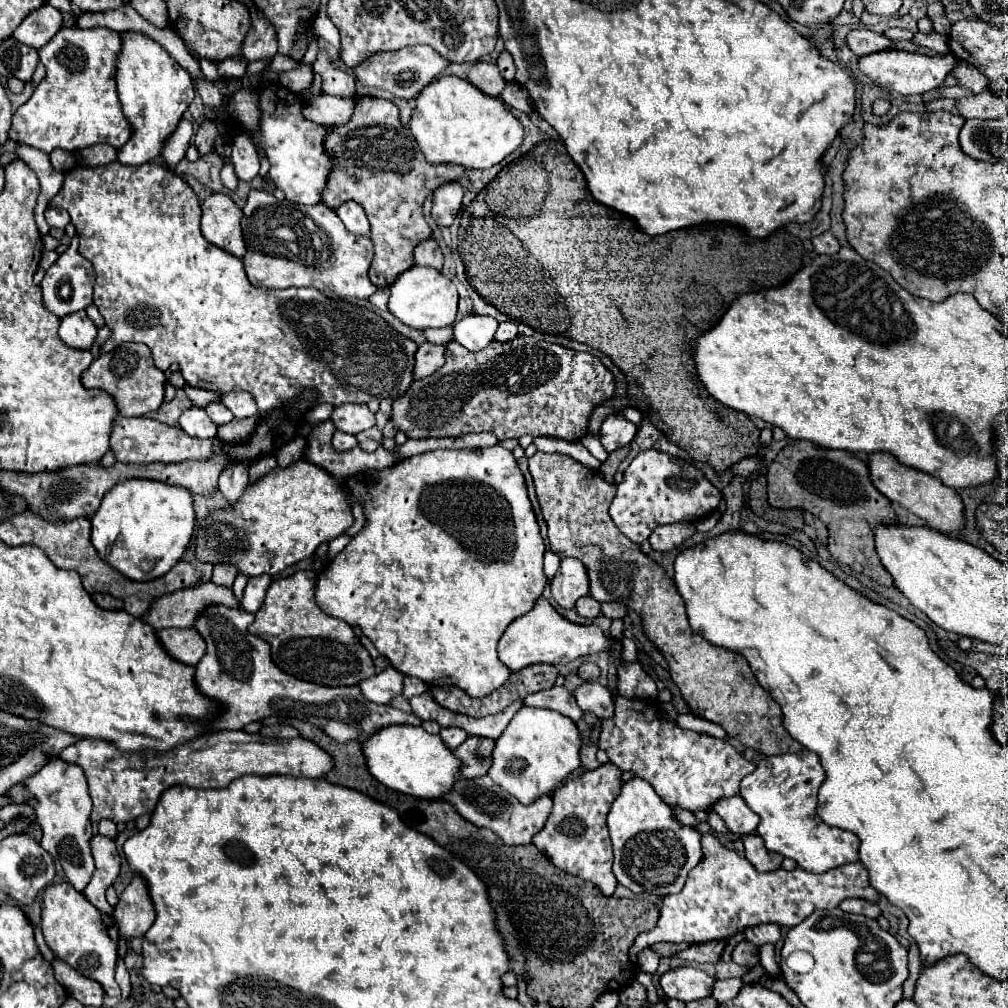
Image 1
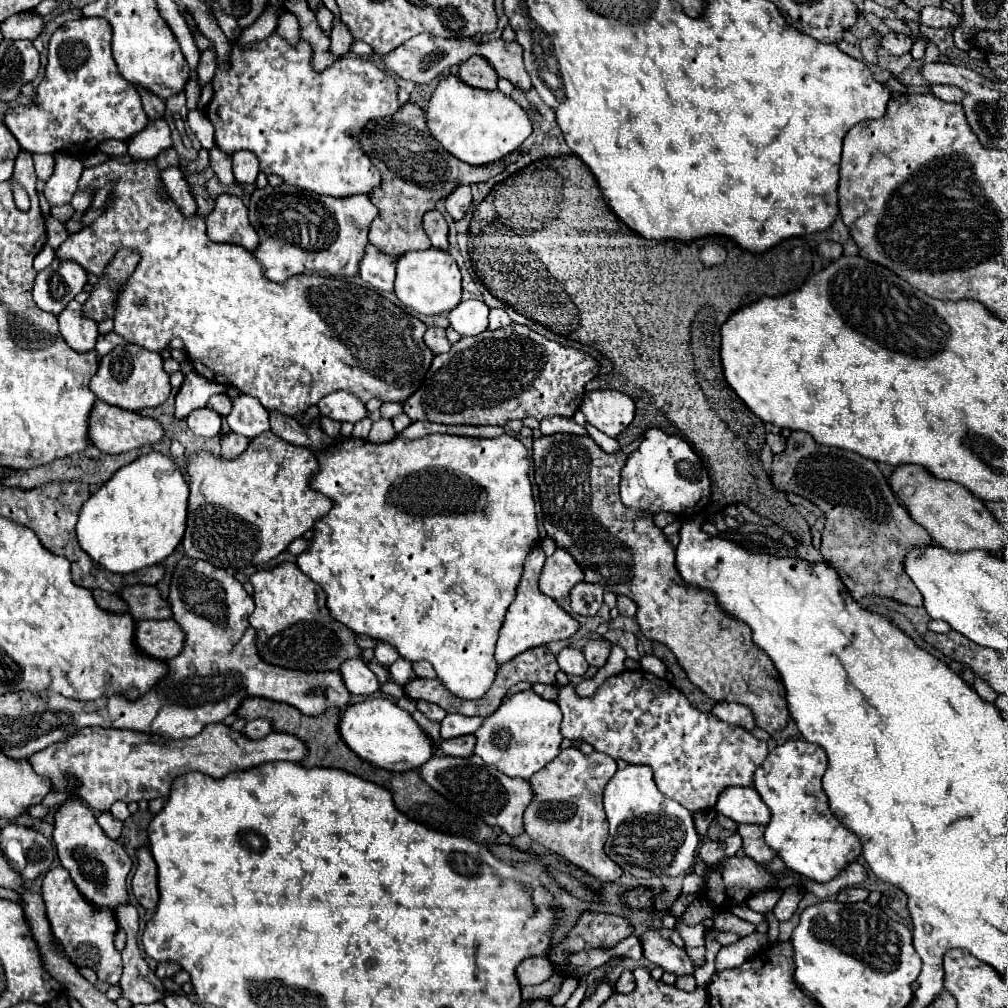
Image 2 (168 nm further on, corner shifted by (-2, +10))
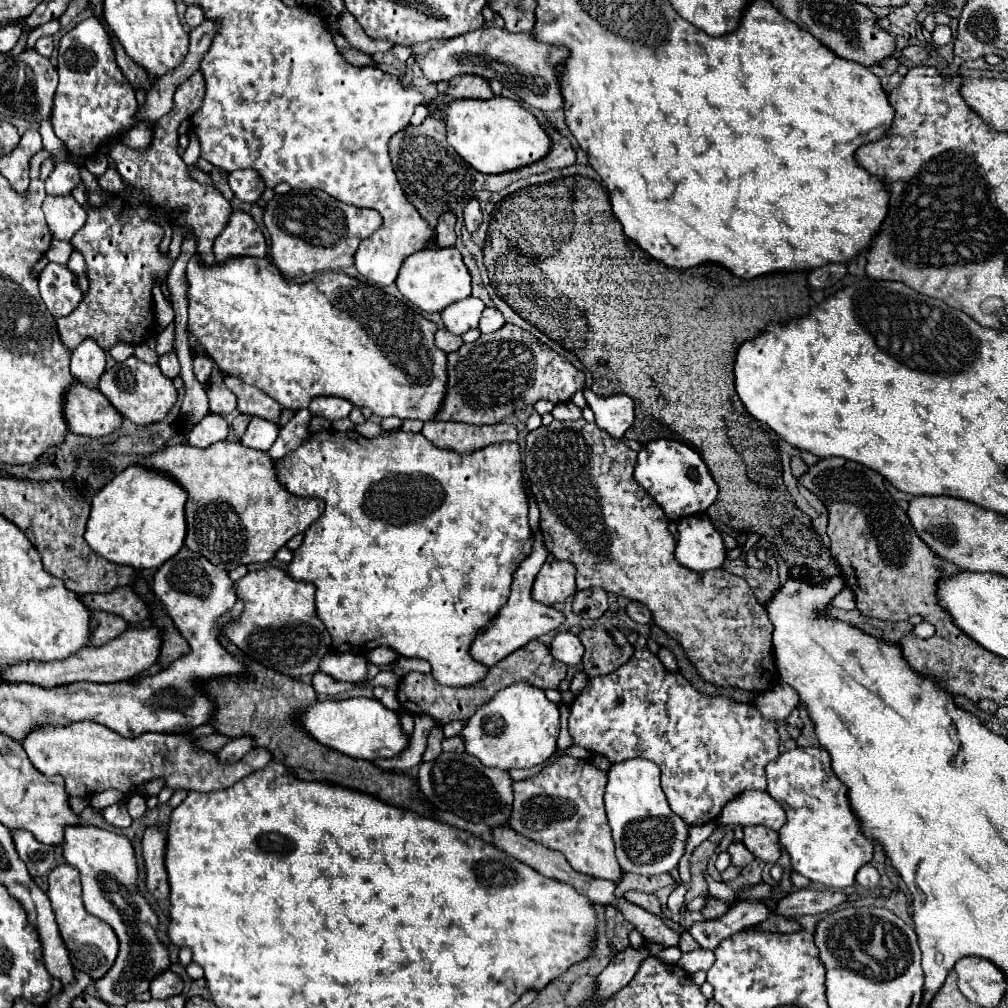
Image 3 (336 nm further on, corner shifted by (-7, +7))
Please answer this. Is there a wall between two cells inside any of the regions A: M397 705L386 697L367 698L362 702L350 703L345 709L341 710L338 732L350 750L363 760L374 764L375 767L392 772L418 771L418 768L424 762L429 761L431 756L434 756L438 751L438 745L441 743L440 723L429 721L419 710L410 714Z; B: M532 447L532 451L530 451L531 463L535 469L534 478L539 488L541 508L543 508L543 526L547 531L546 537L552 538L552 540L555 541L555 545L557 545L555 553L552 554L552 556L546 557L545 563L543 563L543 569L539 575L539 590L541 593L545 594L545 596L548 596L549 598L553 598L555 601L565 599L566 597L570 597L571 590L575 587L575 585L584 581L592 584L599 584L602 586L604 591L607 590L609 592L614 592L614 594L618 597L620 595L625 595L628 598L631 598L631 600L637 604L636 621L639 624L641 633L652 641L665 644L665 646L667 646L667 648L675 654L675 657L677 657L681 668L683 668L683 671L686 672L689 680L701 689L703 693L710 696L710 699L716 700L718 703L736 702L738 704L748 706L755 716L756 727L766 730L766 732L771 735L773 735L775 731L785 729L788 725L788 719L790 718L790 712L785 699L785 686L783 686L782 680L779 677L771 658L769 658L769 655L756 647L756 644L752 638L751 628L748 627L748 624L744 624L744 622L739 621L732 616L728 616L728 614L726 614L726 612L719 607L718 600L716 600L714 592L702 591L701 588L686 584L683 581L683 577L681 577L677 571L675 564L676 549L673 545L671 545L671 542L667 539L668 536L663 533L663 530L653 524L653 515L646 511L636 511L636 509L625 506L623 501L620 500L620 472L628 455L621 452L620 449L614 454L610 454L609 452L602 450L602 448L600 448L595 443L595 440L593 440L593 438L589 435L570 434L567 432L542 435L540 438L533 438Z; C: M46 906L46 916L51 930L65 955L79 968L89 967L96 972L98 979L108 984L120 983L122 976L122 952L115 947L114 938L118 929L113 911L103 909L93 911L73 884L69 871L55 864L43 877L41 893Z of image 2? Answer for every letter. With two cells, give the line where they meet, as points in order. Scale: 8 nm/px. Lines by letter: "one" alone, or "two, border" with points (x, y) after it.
A: two, border (411, 714), (410, 717), (437, 750)
B: two, border (557, 549), (564, 549), (572, 557), (580, 568), (584, 580)
C: one

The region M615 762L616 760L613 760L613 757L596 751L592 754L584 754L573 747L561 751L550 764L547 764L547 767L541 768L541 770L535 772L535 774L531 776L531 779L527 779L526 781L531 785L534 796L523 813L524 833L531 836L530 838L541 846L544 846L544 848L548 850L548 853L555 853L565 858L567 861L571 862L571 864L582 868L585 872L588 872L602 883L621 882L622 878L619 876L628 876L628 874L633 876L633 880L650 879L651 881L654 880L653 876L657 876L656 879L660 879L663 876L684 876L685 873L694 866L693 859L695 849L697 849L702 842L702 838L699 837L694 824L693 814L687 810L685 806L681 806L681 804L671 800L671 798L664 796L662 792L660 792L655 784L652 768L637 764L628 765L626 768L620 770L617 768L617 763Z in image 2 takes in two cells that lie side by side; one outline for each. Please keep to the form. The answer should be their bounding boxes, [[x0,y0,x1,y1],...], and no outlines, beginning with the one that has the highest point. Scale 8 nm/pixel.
[[523,748,624,883],[603,765,702,879]]

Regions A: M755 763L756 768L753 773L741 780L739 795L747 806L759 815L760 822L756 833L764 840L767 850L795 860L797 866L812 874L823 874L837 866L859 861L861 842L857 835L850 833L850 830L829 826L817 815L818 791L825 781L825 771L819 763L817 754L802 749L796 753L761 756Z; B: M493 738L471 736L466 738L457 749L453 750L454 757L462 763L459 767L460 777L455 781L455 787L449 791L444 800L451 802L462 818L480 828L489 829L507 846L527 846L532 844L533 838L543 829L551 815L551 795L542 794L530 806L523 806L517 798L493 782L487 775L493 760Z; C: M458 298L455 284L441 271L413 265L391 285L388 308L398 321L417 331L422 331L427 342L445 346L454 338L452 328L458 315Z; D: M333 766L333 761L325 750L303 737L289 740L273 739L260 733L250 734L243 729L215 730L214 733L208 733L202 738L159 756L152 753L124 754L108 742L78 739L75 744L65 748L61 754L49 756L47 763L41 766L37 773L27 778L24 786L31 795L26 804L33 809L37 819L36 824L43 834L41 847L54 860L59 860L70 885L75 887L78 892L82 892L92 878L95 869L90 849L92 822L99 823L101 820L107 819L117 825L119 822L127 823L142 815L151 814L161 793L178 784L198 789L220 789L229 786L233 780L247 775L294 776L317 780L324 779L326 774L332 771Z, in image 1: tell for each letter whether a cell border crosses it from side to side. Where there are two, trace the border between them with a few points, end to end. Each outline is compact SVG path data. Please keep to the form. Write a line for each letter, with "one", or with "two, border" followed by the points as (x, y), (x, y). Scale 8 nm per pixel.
A: one
B: two, border (486, 775), (472, 779), (460, 777)
C: two, border (452, 327), (450, 325), (439, 328), (429, 327), (422, 331)
D: two, border (57, 755), (64, 761), (76, 763), (83, 770), (92, 805), (89, 814), (91, 822)

